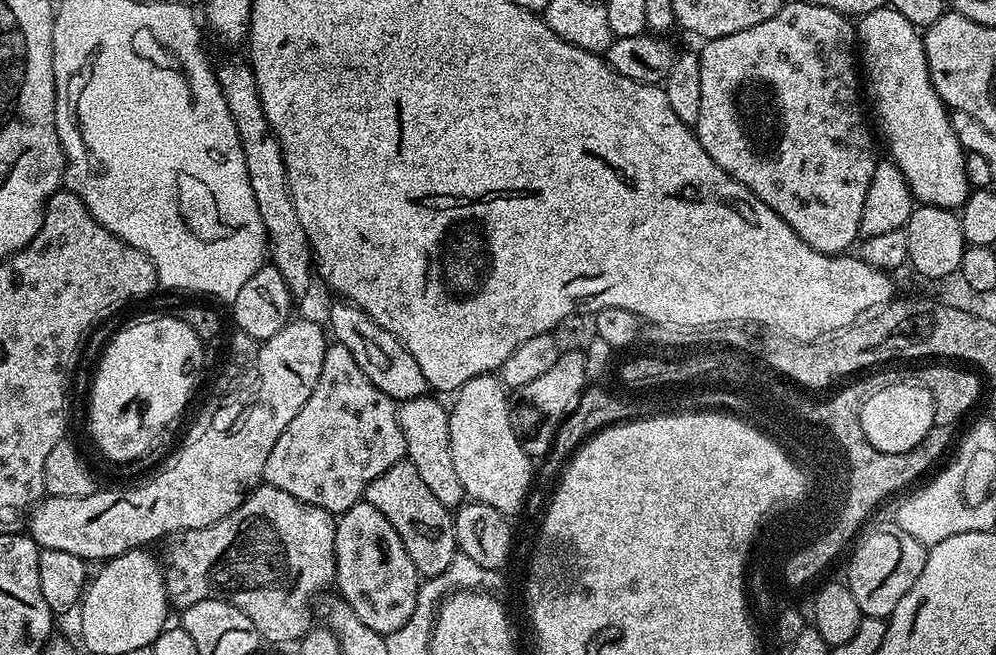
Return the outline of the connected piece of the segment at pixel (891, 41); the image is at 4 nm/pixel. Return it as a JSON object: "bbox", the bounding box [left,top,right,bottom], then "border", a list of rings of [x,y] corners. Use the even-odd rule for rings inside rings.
{"bbox":[858,6,970,209],"border":[[[890,6],[870,10],[870,14],[859,17],[858,20],[858,52],[862,57],[863,79],[864,76],[868,79],[866,92],[867,95],[868,92],[872,95],[872,104],[880,119],[880,132],[888,143],[887,155],[898,166],[898,170],[902,170],[912,191],[913,201],[939,208],[959,209],[970,191],[964,165],[966,153],[954,134],[949,109],[941,102],[940,95],[930,82],[924,41],[916,25],[902,18],[902,14]]]}

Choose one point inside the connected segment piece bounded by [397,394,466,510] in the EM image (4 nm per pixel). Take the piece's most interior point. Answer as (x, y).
(425, 422)

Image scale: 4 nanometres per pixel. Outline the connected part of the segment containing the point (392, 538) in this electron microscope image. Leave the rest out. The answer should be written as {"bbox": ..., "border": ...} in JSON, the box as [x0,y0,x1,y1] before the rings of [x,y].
{"bbox":[335,500,419,636],"border":[[[361,500],[337,519],[335,562],[341,597],[370,630],[385,636],[401,629],[413,616],[419,596],[419,572],[394,526],[370,503]]]}

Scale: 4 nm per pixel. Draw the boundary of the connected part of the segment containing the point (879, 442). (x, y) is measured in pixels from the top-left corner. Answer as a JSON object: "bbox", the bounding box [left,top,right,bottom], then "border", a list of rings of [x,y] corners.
{"bbox":[861,382,937,454],"border":[[[913,382],[913,384],[888,384],[885,388],[878,389],[877,392],[869,391],[867,395],[866,402],[861,406],[861,432],[865,436],[866,442],[874,450],[884,451],[886,454],[900,454],[903,451],[912,450],[937,425],[934,418],[934,398],[930,394],[930,390],[919,382]]]}

